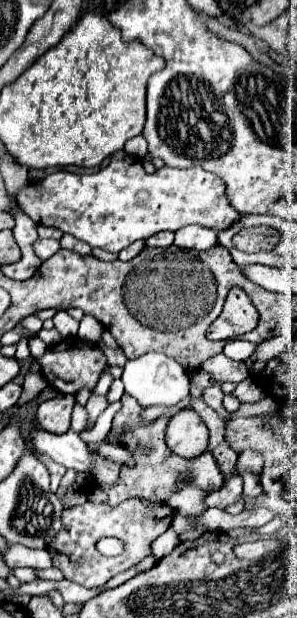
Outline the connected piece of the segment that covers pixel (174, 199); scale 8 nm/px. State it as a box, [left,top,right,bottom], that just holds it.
[16,151,240,253]

